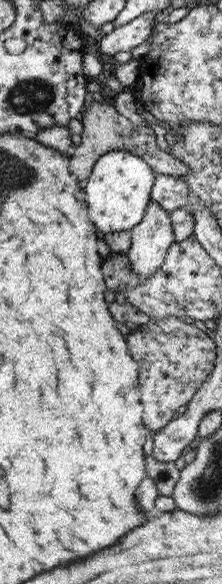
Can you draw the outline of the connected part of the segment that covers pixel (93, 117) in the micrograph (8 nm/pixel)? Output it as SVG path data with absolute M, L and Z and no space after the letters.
M111 101L105 103L94 103L84 112L82 116L83 131L81 133L81 144L72 150L71 172L76 174L84 183L88 176L94 171L99 159L108 152L127 151L141 157L148 163L156 174L168 176L186 176L190 169L182 161L178 161L171 153L167 153L158 146L157 136L150 126L136 125L116 111Z

